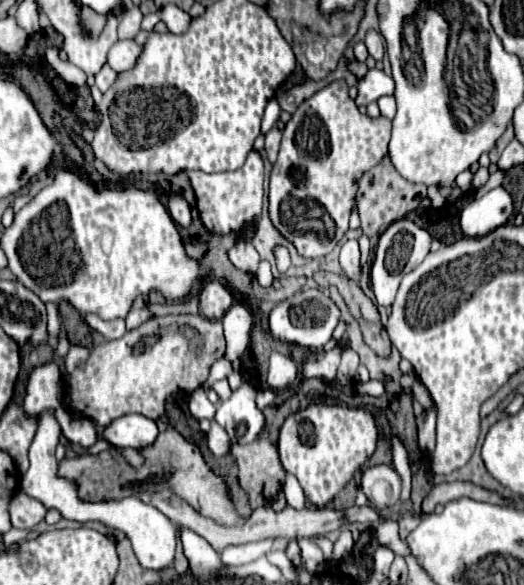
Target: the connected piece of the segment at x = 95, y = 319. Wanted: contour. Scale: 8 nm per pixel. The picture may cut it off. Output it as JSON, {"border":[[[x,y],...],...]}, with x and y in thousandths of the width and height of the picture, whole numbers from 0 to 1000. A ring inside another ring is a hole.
{"border":[[[168,535],[168,538],[164,538],[164,552],[168,552],[168,556],[172,556],[179,566],[195,569],[202,579],[225,579],[225,576],[233,576],[233,573],[240,569],[237,545],[214,545],[214,549],[198,549],[198,545],[191,545],[187,538]]]}

